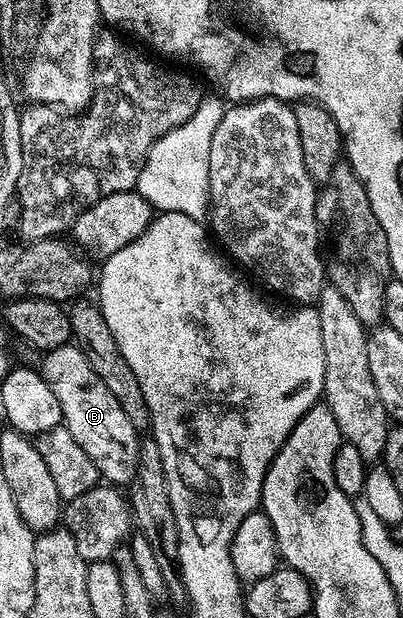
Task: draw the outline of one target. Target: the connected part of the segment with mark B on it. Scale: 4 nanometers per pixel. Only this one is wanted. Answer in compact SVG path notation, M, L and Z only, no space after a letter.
M68 343L59 349L50 350L46 357L47 362L43 365L43 371L41 370L42 381L47 385L49 391L56 396L57 403L61 405L63 425L69 431L69 435L73 435L73 439L79 444L80 454L90 464L97 467L99 476L104 482L115 487L130 486L137 472L135 463L139 459L140 434L133 427L129 415L125 415L125 411L121 411L121 405L117 403L117 399L113 399L113 395L109 395L109 389L101 383L93 371L93 367L89 367L87 357L82 349Z

